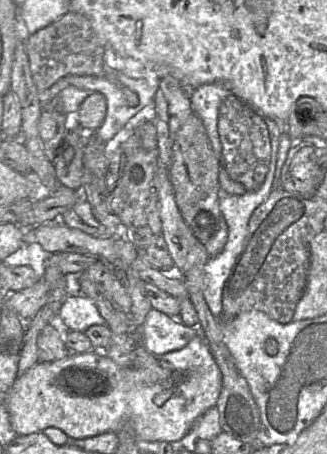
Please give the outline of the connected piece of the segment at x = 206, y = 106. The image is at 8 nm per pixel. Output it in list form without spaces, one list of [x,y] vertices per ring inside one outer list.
[[[222,83],[203,84],[190,93],[191,108],[201,119],[219,161],[222,156],[222,144],[218,134],[219,106],[230,94],[230,90]]]

